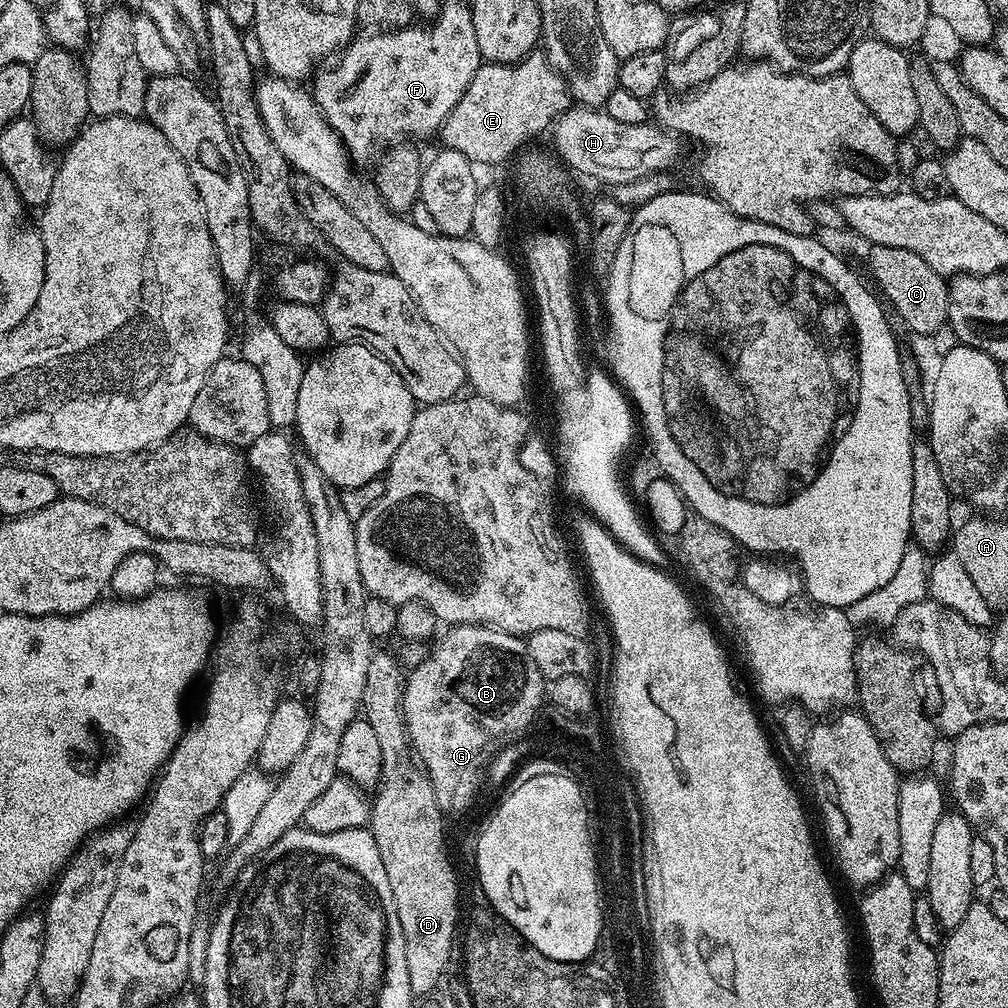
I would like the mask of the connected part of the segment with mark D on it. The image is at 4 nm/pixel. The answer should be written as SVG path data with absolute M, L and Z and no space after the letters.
M373 651L372 661L368 664L366 670L366 686L364 687L364 699L362 701L363 719L374 726L374 734L378 738L378 743L382 749L382 774L380 783L375 789L374 799L370 804L370 831L374 842L378 846L378 854L382 854L382 866L386 866L386 878L390 881L390 894L394 894L394 910L398 910L398 922L402 925L402 938L406 938L406 970L410 973L410 986L412 987L413 997L428 996L432 992L430 986L436 980L437 972L440 972L441 964L444 964L445 956L448 953L448 939L452 934L453 919L453 885L452 873L449 872L448 860L450 859L450 848L444 845L444 820L445 813L440 811L438 798L434 798L434 786L430 782L428 773L424 770L424 765L416 758L416 753L412 750L412 744L408 740L408 731L404 725L404 710L400 706L400 697L402 695L402 672L400 676L400 666L395 658L388 652Z

